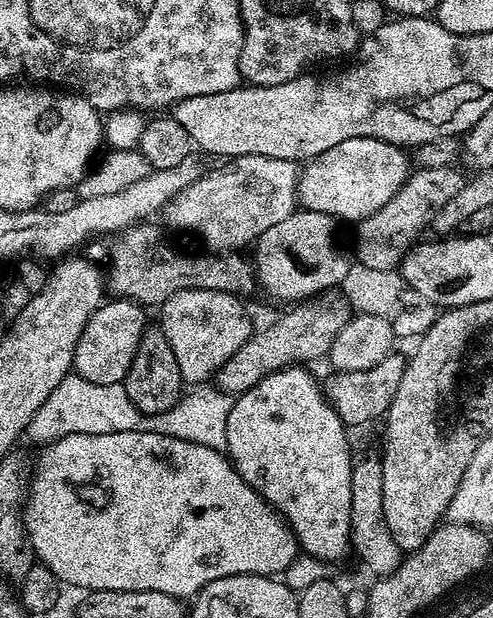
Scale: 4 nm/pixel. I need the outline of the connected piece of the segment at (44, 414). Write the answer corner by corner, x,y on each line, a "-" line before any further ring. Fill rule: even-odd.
71,372
41,404
25,434
27,438
37,441
37,444
44,444
75,433
109,434
137,430
197,442
211,449
226,449
229,411
232,410
234,397
211,384
200,385
190,392
180,397
169,411
159,415
145,415
133,406
122,384
97,384

